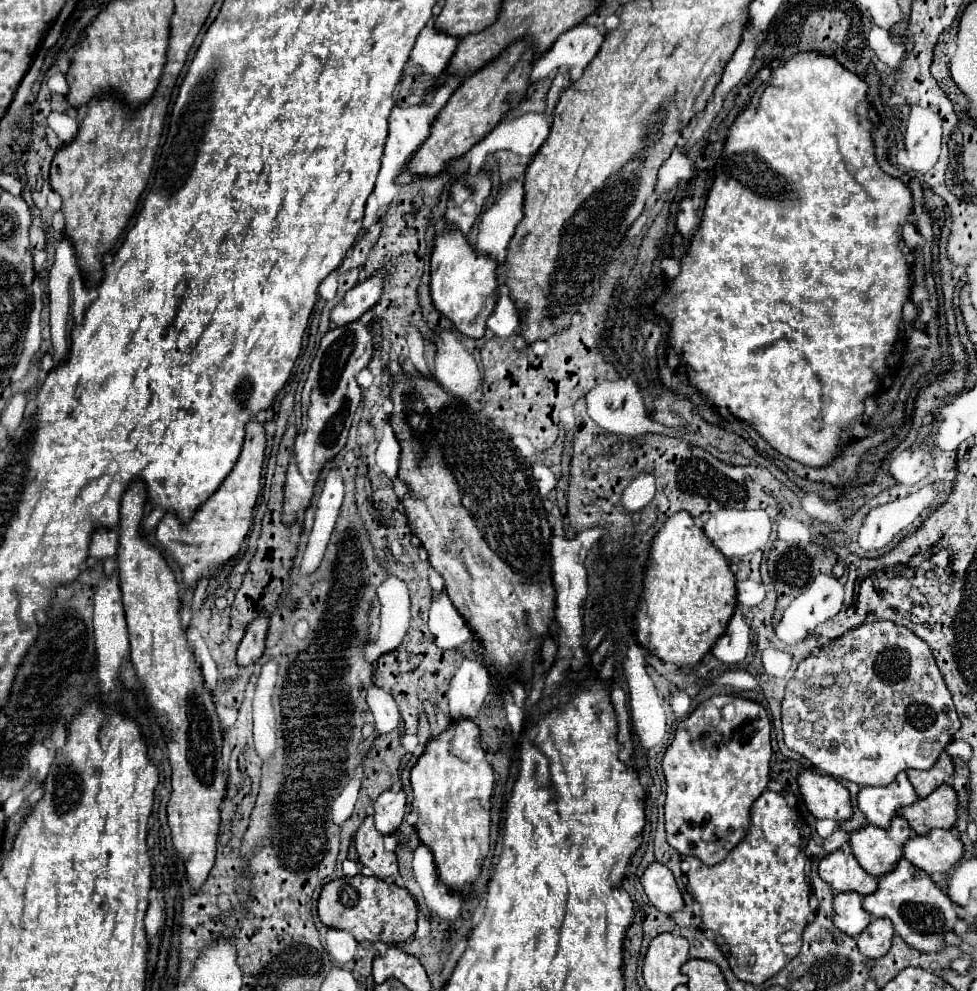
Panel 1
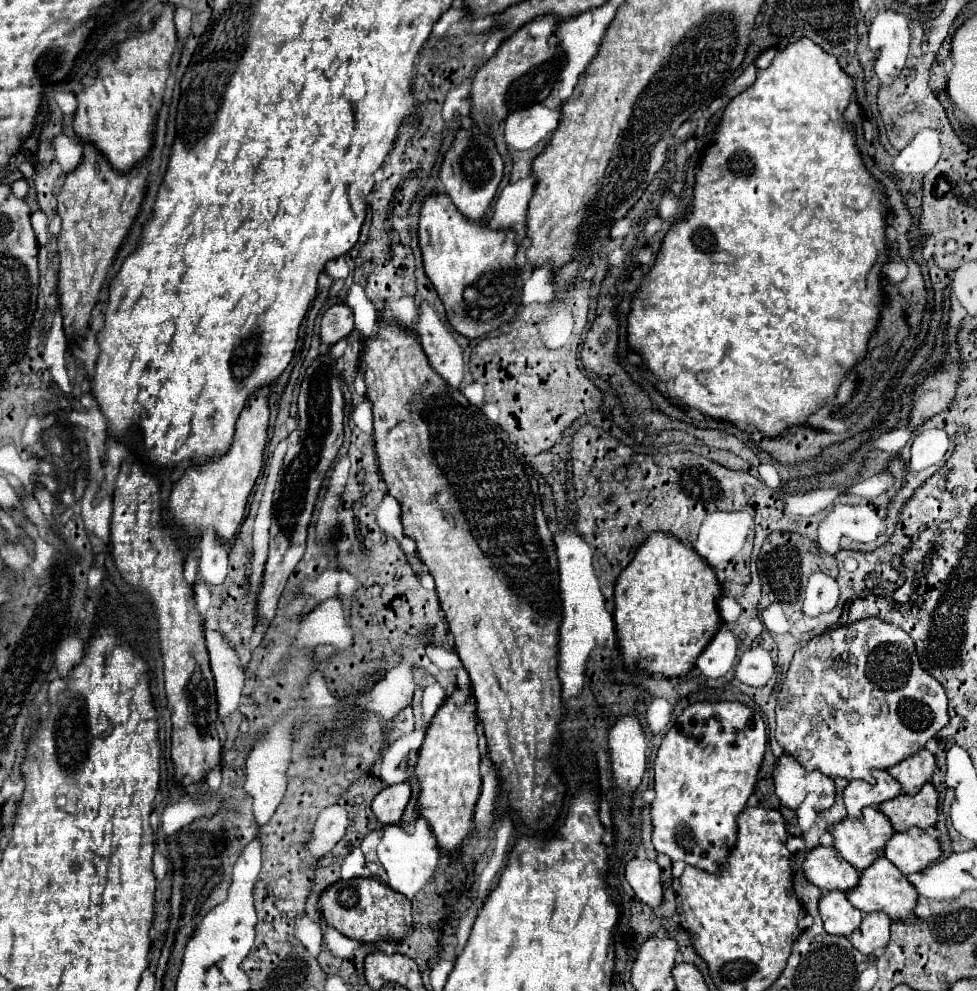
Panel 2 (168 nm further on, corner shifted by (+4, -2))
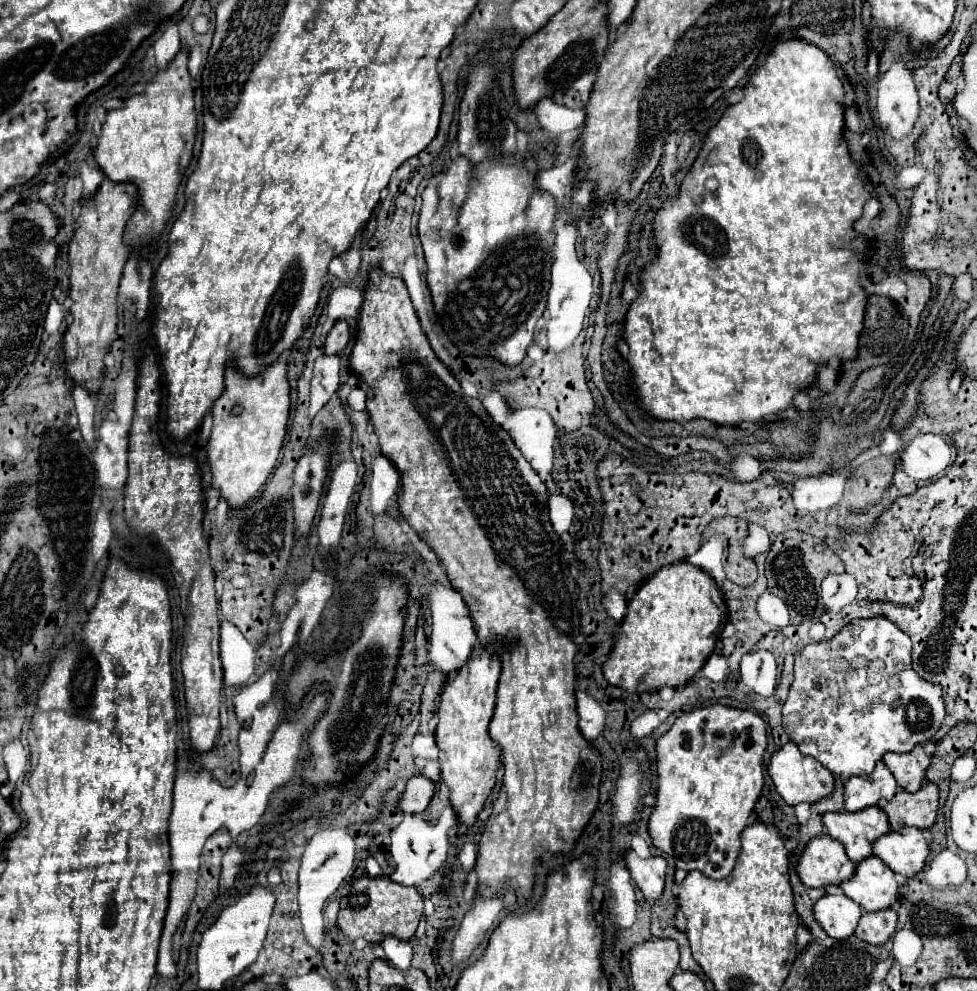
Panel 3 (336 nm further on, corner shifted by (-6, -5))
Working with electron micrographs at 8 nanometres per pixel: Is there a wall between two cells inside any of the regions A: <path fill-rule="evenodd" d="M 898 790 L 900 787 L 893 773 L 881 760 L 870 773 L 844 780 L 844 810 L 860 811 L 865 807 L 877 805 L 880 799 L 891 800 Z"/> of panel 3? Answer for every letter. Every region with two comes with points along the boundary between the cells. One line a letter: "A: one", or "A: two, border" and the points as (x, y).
A: one

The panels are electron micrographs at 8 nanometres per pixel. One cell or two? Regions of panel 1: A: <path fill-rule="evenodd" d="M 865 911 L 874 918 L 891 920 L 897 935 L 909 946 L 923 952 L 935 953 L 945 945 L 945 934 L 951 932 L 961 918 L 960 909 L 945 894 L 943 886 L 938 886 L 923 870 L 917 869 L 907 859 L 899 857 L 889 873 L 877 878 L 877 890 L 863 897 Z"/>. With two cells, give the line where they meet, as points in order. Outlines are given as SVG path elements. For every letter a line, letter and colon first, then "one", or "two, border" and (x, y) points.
A: one

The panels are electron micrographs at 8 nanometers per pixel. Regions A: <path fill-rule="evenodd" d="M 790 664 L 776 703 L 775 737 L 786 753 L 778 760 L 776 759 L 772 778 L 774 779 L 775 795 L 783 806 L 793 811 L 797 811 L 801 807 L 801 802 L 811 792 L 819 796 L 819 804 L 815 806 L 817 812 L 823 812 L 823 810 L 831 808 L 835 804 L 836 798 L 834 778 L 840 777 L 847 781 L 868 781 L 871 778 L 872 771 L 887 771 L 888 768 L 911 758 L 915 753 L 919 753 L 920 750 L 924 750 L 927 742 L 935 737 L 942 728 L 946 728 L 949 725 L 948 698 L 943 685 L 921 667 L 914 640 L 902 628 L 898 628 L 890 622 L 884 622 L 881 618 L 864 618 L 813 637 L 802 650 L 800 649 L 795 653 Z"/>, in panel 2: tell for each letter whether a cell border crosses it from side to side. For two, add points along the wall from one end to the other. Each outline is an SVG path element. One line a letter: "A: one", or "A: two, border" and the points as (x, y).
A: two, border (785, 753), (790, 753), (807, 770), (820, 770), (833, 779)

